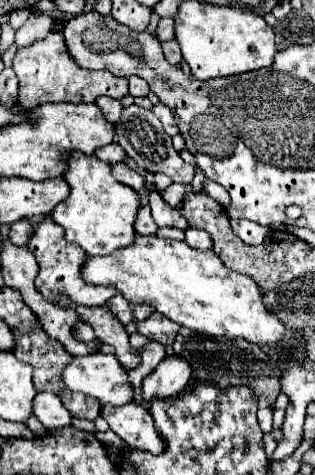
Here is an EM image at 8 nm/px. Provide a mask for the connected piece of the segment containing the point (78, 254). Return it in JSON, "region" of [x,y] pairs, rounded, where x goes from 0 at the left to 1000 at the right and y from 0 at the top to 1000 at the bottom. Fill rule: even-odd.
{"region":[[[146,455],[121,472],[121,484],[108,488],[102,505],[89,509],[89,522],[114,539],[121,560],[127,560],[127,577],[114,585],[114,606],[159,636],[178,632],[178,623],[203,619],[235,640],[254,640],[254,644],[330,644],[356,623],[368,623],[362,606],[292,606],[292,598],[267,598],[267,589],[254,589],[254,556],[279,539],[248,514],[222,514],[203,505],[203,484],[171,463],[159,463],[159,455]]]}

